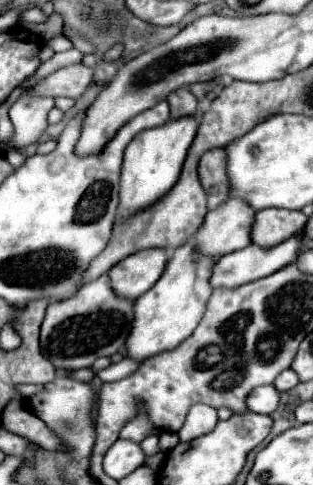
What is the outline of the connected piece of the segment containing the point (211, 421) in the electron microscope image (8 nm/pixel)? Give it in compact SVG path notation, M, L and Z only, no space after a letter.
M194 405L186 417L184 427L178 431L180 441L192 441L198 435L204 435L206 431L212 431L212 427L218 423L216 409L210 405Z

